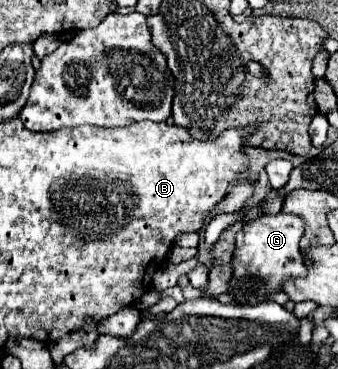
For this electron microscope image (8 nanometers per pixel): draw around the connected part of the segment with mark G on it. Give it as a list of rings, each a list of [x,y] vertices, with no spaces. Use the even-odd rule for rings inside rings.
[[[279,212],[275,216],[259,216],[253,222],[245,224],[235,238],[235,282],[231,282],[231,290],[235,304],[261,304],[271,294],[283,290],[283,282],[287,278],[301,278],[307,274],[307,268],[301,260],[299,240],[303,236],[303,222],[293,214]]]

